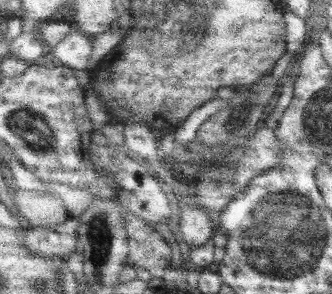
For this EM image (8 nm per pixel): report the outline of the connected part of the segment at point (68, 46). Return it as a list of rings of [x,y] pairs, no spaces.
[[[74,28],[53,47],[47,47],[56,66],[67,66],[76,70],[88,70],[87,64],[92,52],[92,37]]]

